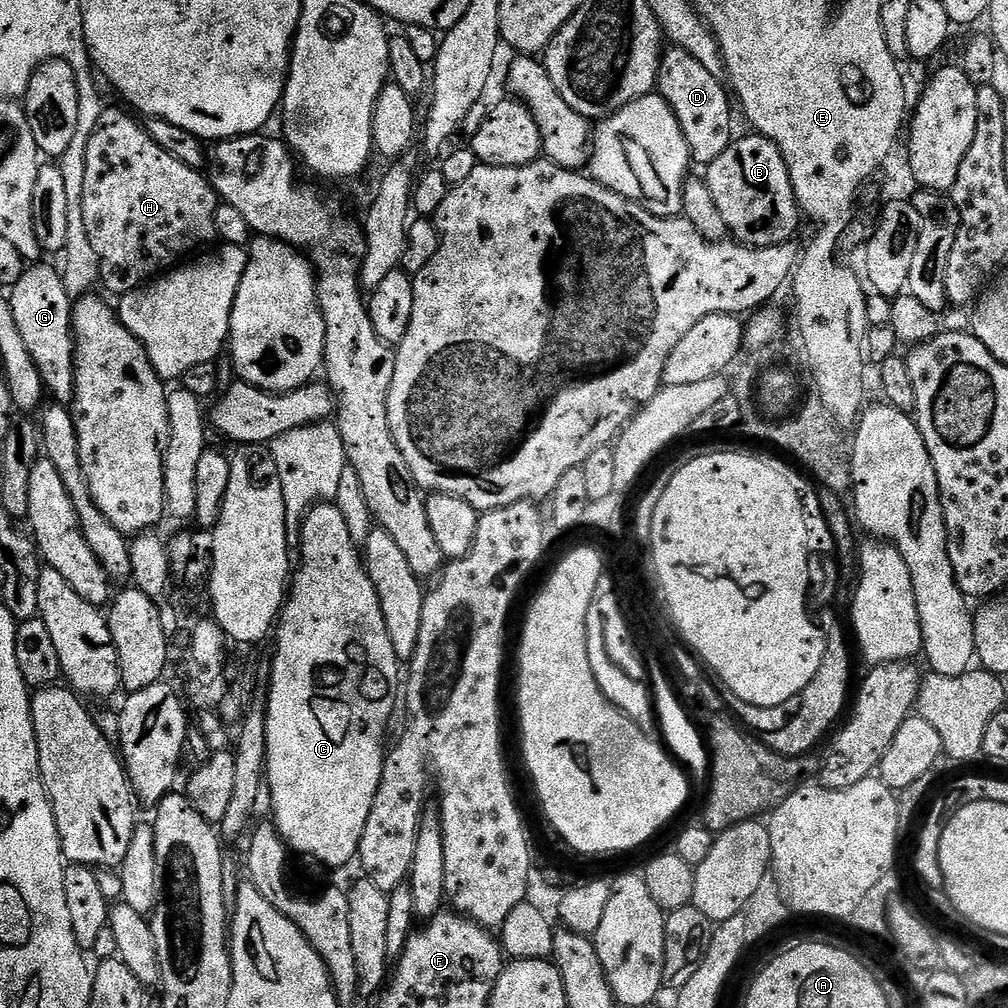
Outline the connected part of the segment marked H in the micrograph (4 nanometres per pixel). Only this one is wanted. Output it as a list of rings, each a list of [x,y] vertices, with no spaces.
[[[110,106],[105,107],[94,132],[90,134],[89,145],[86,146],[86,178],[82,193],[82,213],[86,231],[89,234],[91,246],[94,246],[94,251],[98,254],[98,262],[100,263],[99,283],[103,286],[105,284],[110,291],[116,292],[115,294],[134,291],[135,288],[139,288],[149,283],[153,278],[177,267],[181,261],[193,255],[191,252],[195,248],[201,247],[200,249],[203,249],[205,246],[211,245],[216,240],[214,214],[218,203],[216,191],[212,189],[211,183],[203,171],[186,166],[186,162],[178,162],[178,158],[170,158],[170,154],[166,154],[166,150],[162,150],[162,146],[158,146],[158,142],[154,142],[154,138],[150,138],[147,127],[139,124],[141,121],[139,119],[136,119],[137,121],[131,120],[127,116],[129,113],[124,112],[119,112],[118,109],[110,108]]]

